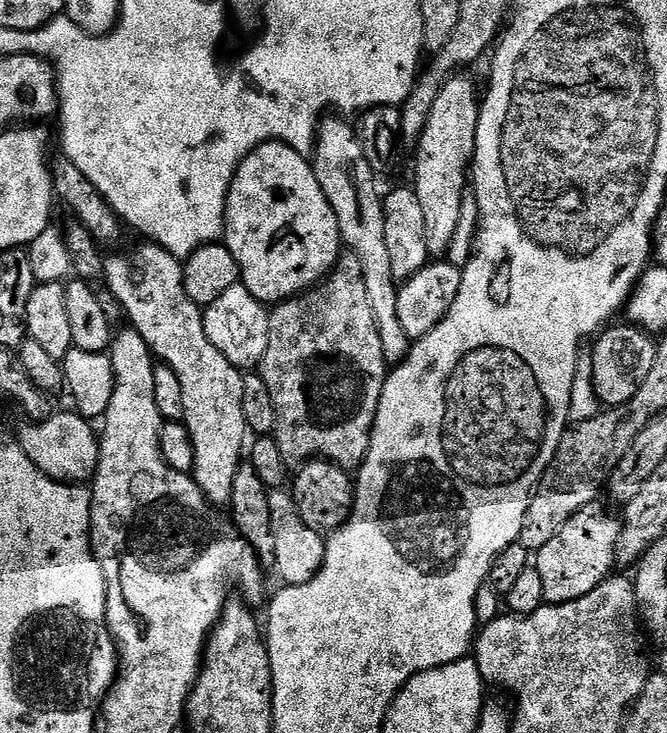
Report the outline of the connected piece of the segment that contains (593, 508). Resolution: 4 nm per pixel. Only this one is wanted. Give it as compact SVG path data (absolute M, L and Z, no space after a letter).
M597 502L582 506L582 510L578 510L574 518L570 518L570 522L566 522L566 526L562 526L559 532L551 537L550 544L551 547L552 544L556 547L560 566L556 584L564 591L565 597L584 596L613 575L615 568L612 567L618 564L621 525L622 520L619 515L615 516L614 513L608 512L604 502Z

